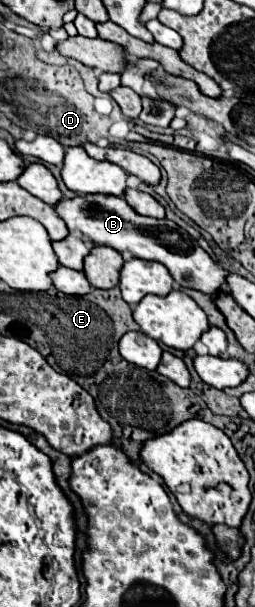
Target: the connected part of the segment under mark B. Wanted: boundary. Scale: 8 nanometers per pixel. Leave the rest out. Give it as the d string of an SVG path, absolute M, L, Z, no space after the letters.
M88 193L88 195L74 195L62 197L54 207L56 213L66 221L66 227L74 233L90 237L94 245L108 245L116 251L130 251L134 257L158 261L166 265L170 275L182 287L198 289L206 295L214 295L218 291L228 291L226 287L226 271L214 263L214 259L190 237L184 229L180 229L174 221L168 219L152 219L138 215L124 197L108 197L102 193Z

